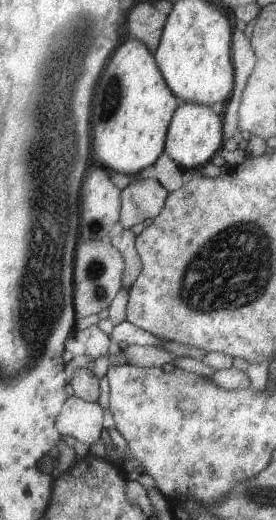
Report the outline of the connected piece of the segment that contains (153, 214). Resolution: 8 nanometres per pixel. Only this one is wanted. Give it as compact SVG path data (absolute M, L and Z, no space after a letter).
M139 179L129 184L122 192L123 228L133 228L147 218L157 218L164 209L170 192L161 186L157 179Z

